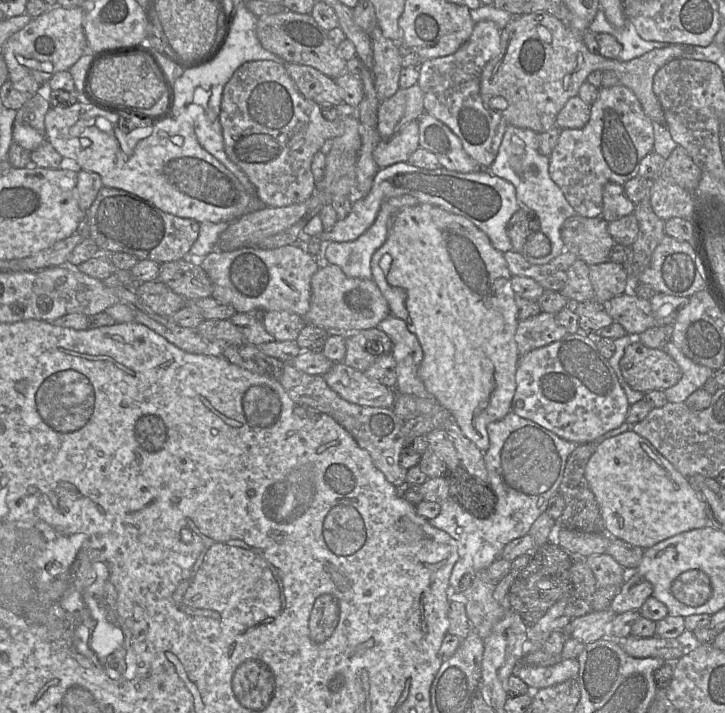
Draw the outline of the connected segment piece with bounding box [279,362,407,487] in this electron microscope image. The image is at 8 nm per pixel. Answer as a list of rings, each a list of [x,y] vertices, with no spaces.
[[[291,362],[283,363],[284,370],[279,382],[294,403],[314,408],[331,416],[354,438],[360,448],[369,453],[374,466],[395,487],[406,481],[407,470],[400,465],[400,454],[405,447],[404,420],[399,418],[391,408],[368,407],[350,403],[333,391],[322,375],[310,375],[297,370]]]

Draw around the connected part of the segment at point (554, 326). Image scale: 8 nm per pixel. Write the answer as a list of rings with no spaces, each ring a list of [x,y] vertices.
[[[546,312],[518,322],[515,341],[519,356],[529,351],[547,346],[568,334],[567,330],[556,322],[556,316]]]

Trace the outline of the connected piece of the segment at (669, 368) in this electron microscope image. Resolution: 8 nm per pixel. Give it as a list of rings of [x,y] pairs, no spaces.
[[[639,341],[625,348],[620,369],[630,388],[644,394],[664,391],[682,377],[677,363],[663,349],[648,348]]]

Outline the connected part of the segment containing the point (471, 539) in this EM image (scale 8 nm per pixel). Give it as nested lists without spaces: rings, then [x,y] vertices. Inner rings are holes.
[[[512,411],[501,420],[489,423],[487,433],[489,448],[484,453],[484,461],[488,484],[496,497],[494,511],[485,518],[477,518],[448,497],[440,504],[439,514],[428,520],[458,544],[459,557],[449,578],[452,596],[456,596],[455,588],[465,574],[474,575],[487,569],[501,557],[506,544],[528,534],[534,521],[546,511],[549,500],[559,492],[568,456],[580,445]]]

